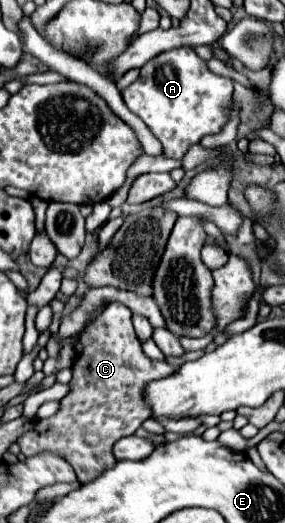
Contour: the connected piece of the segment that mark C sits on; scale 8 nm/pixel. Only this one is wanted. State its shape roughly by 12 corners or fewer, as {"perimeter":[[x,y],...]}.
{"perimeter":[[126,306],[80,332],[60,410],[16,440],[58,452],[80,484],[116,464],[114,442],[150,418]]}

